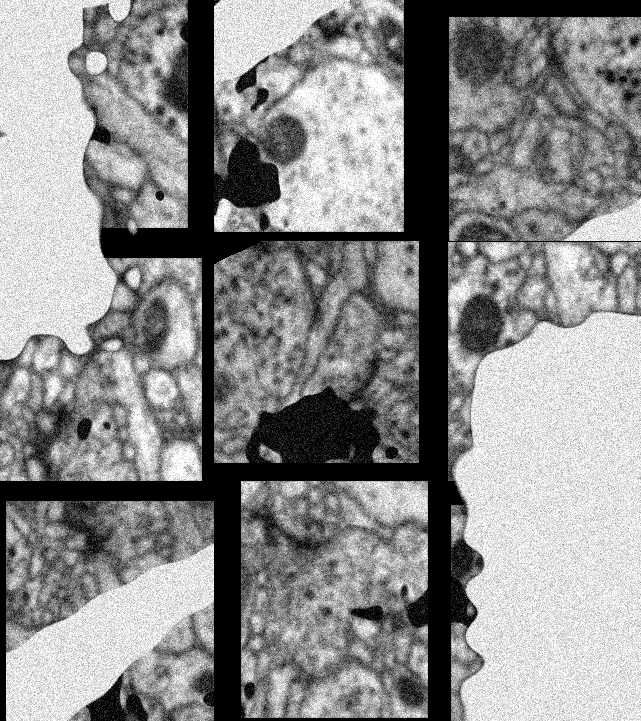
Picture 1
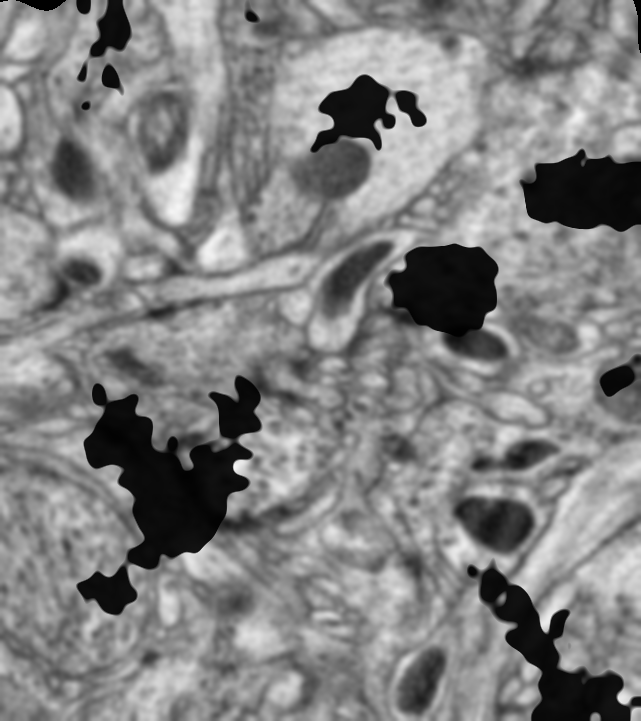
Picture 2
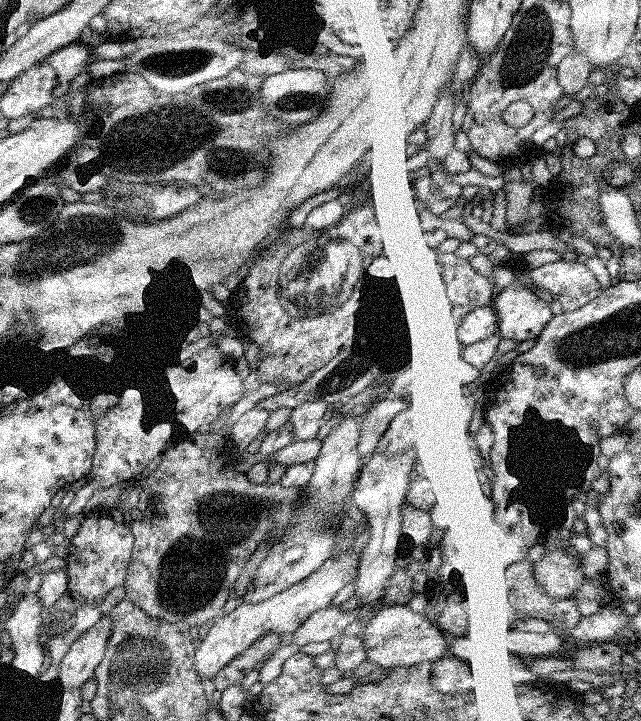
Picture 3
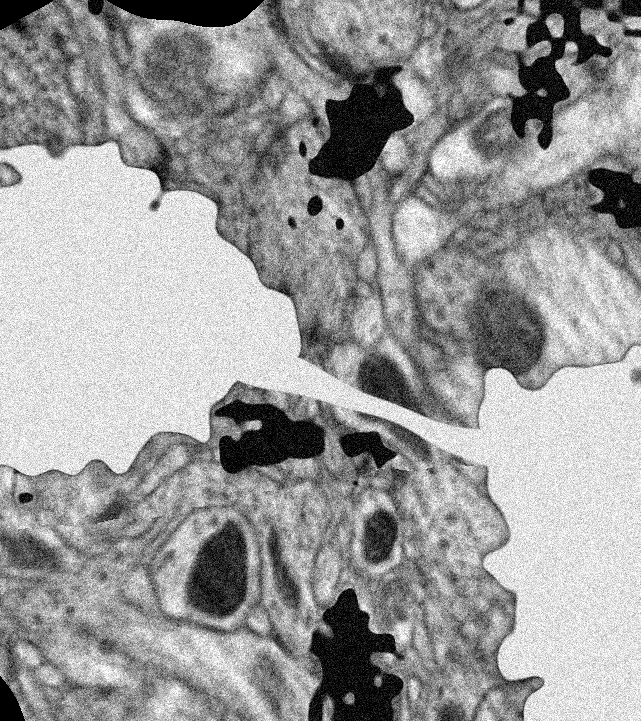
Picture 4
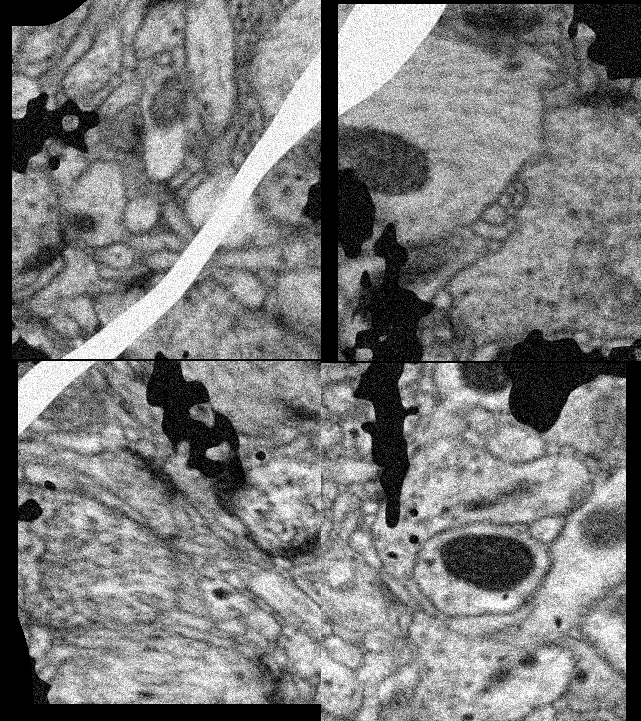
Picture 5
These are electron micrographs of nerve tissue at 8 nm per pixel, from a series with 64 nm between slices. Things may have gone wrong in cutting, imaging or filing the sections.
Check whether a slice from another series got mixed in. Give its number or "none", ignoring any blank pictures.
3

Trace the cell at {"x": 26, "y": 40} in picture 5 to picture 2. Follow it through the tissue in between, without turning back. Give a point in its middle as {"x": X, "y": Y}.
{"x": 34, "y": 28}

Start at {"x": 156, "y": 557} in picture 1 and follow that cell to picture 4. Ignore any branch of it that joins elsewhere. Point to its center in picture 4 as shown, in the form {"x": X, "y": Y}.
{"x": 368, "y": 316}

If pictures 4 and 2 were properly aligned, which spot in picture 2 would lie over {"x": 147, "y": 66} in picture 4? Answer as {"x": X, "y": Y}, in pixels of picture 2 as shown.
{"x": 16, "y": 416}

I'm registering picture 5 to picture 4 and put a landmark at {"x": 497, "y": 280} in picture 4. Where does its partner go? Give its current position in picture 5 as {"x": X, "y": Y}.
{"x": 307, "y": 143}

